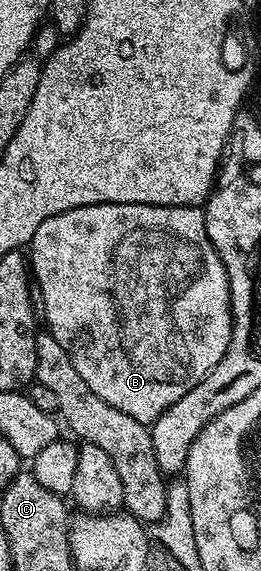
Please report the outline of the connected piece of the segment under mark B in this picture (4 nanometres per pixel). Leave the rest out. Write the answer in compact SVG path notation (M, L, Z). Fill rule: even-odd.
M105 202L72 208L68 212L60 212L40 228L36 228L36 236L32 236L28 247L28 265L32 271L33 281L36 283L36 294L40 299L40 314L46 317L45 329L68 352L68 360L72 360L72 368L80 372L80 380L100 396L100 400L108 400L112 408L120 408L120 412L128 412L132 420L140 420L153 424L157 418L180 396L192 392L216 364L224 356L232 336L232 312L230 311L230 285L224 264L212 244L208 240L205 213L197 206L149 206L148 204L120 204L119 202Z

